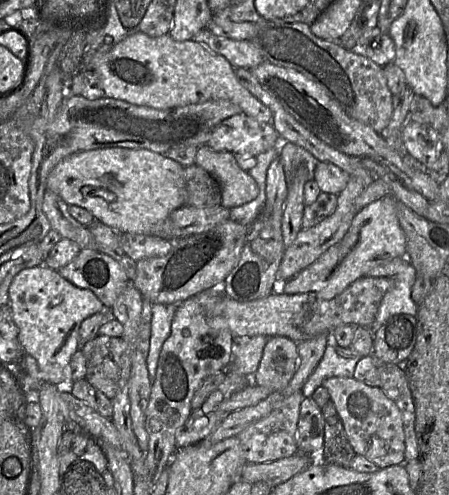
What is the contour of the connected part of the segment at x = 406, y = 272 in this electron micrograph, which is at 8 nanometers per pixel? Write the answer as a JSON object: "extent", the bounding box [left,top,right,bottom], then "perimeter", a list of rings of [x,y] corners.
{"extent":[369,259,418,335],"perimeter":[[[408,259],[405,260],[403,268],[393,278],[393,286],[383,295],[374,321],[369,326],[372,335],[392,315],[416,316],[418,305],[411,298],[415,277],[416,270]]]}

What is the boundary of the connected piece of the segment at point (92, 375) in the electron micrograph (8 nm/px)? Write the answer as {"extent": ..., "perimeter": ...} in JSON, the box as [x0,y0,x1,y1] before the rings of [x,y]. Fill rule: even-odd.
{"extent":[81,335,125,400],"perimeter":[[[97,335],[81,346],[87,381],[112,400],[118,391],[120,358],[125,351],[121,337]]]}

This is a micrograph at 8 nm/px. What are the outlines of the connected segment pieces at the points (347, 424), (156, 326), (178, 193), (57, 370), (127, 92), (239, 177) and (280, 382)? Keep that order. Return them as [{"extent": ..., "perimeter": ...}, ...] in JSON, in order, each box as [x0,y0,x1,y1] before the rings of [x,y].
[{"extent":[322,377,405,469],"perimeter":[[[330,377],[323,381],[322,386],[329,392],[356,454],[366,457],[380,469],[405,464],[402,414],[379,386],[369,386],[354,377]]]},{"extent":[147,304,177,381],"perimeter":[[[152,304],[150,348],[147,357],[147,367],[151,381],[155,377],[159,354],[163,343],[171,333],[171,324],[177,305]]]},{"extent":[46,148,186,235],"perimeter":[[[101,148],[71,154],[49,173],[46,189],[59,195],[68,205],[85,208],[96,220],[118,233],[150,235],[151,227],[186,204],[184,167],[171,158],[147,149]]]},{"extent":[8,264,108,387],"perimeter":[[[44,264],[21,270],[13,278],[8,295],[12,318],[18,328],[17,339],[25,354],[36,360],[43,380],[68,387],[65,369],[72,355],[80,349],[82,321],[108,308],[91,290],[75,286]]]},{"extent":[95,33,272,125],"perimeter":[[[136,33],[115,45],[98,62],[95,71],[101,80],[106,97],[159,110],[174,109],[208,100],[227,100],[238,105],[247,116],[272,125],[272,112],[240,84],[231,63],[224,56],[210,51],[205,45],[193,39],[179,42],[168,34],[150,37],[144,33]]]},{"extent":[195,145,258,210],"perimeter":[[[207,145],[198,148],[195,163],[218,181],[221,187],[221,204],[225,208],[230,210],[251,202],[258,196],[256,181],[238,166],[235,154],[215,151]]]},{"extent":[251,336,298,393],"perimeter":[[[271,336],[264,347],[259,367],[251,379],[254,384],[268,388],[271,393],[283,392],[293,378],[298,363],[298,343],[284,336]]]}]

